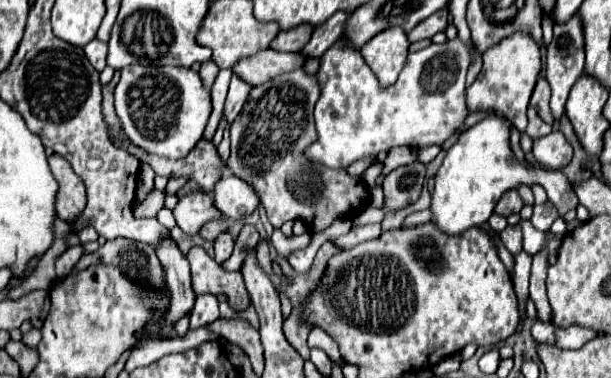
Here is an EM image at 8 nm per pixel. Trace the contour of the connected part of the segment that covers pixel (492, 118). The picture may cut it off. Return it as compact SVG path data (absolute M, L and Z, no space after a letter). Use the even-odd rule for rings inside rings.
M488 115L474 127L460 133L458 141L448 149L442 167L436 173L436 187L432 193L432 223L438 225L448 235L458 235L470 227L478 227L490 219L496 203L504 191L518 189L520 185L540 185L544 187L548 201L564 215L578 207L576 195L570 189L570 181L562 171L548 171L542 167L522 165L510 147L512 123L500 115Z

